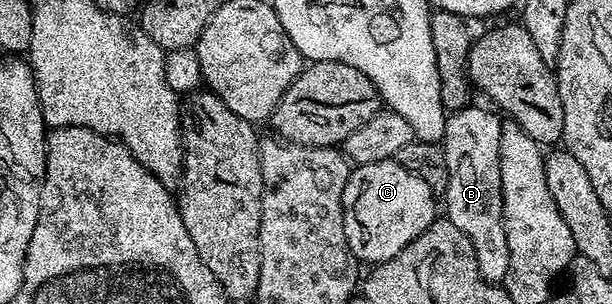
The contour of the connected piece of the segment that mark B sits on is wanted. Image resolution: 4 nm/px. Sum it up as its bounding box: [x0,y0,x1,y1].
[443,107,511,285]

